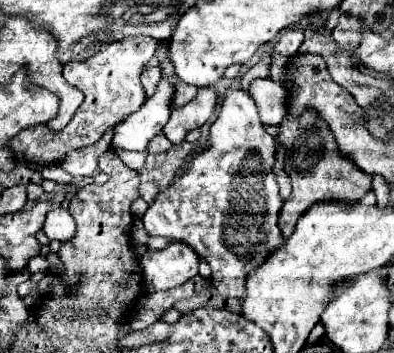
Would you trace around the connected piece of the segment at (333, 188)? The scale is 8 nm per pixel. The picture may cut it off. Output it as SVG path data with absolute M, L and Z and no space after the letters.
M308 111L302 117L296 117L294 121L284 117L280 123L280 135L278 139L288 149L286 153L286 173L292 179L292 195L284 201L284 207L280 211L280 229L284 237L290 237L296 221L300 215L306 213L308 207L312 207L316 201L344 201L344 203L358 203L366 191L372 189L372 175L366 175L354 167L354 163L346 161L338 153L338 145L332 139L332 131L328 129L326 121L316 113Z

